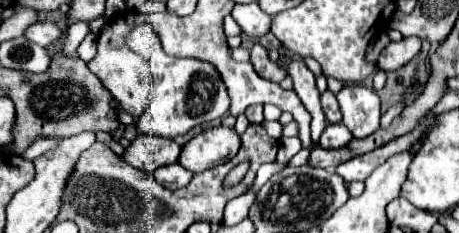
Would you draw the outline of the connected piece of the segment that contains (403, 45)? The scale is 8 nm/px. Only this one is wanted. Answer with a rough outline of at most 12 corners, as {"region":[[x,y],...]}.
{"region":[[403,38],[383,48],[377,66],[399,70],[421,50],[419,38]]}

